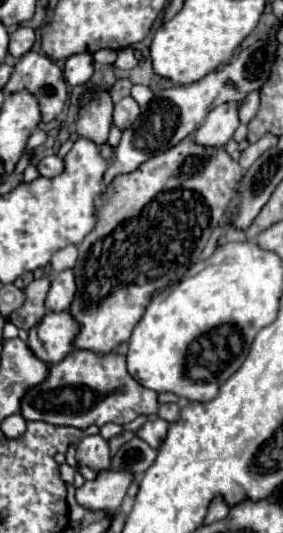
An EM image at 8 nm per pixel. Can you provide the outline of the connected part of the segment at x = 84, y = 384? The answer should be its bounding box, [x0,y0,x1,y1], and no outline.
[22,349,158,429]

